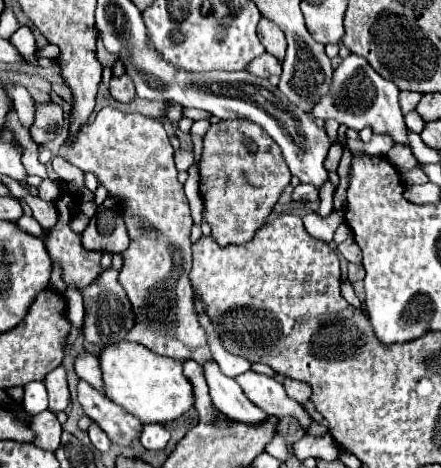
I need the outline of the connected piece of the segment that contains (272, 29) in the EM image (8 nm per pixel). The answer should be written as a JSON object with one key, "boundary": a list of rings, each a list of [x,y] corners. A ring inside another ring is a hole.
{"boundary":[[[261,17],[259,25],[257,25],[257,35],[263,43],[263,47],[267,49],[267,53],[275,55],[277,59],[285,57],[285,35],[281,35],[281,29],[275,23],[269,23],[269,19]]]}

